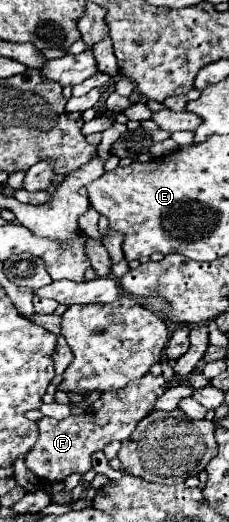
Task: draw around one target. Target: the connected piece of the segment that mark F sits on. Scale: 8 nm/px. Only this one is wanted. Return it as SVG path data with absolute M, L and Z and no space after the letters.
M145 374L143 378L131 382L123 390L113 390L103 394L103 408L89 414L79 416L67 416L65 420L53 420L53 418L41 418L39 424L39 440L25 456L25 464L35 476L57 482L65 480L69 474L79 472L85 474L91 470L91 454L97 450L103 450L113 440L125 440L131 436L135 426L143 416L147 416L153 410L155 400L167 390L167 380L163 376Z

